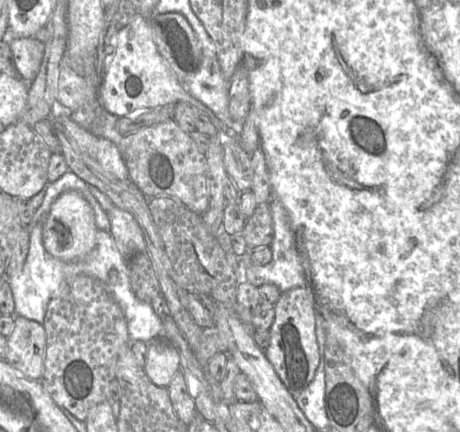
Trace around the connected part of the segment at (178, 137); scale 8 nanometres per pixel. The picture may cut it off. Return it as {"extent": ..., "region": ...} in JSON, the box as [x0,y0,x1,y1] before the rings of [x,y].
{"extent":[123,121,210,214],"region":[[[175,121],[144,127],[125,139],[123,158],[129,180],[148,198],[167,196],[179,200],[189,210],[202,214],[209,207],[210,189],[207,158],[195,141]]]}

